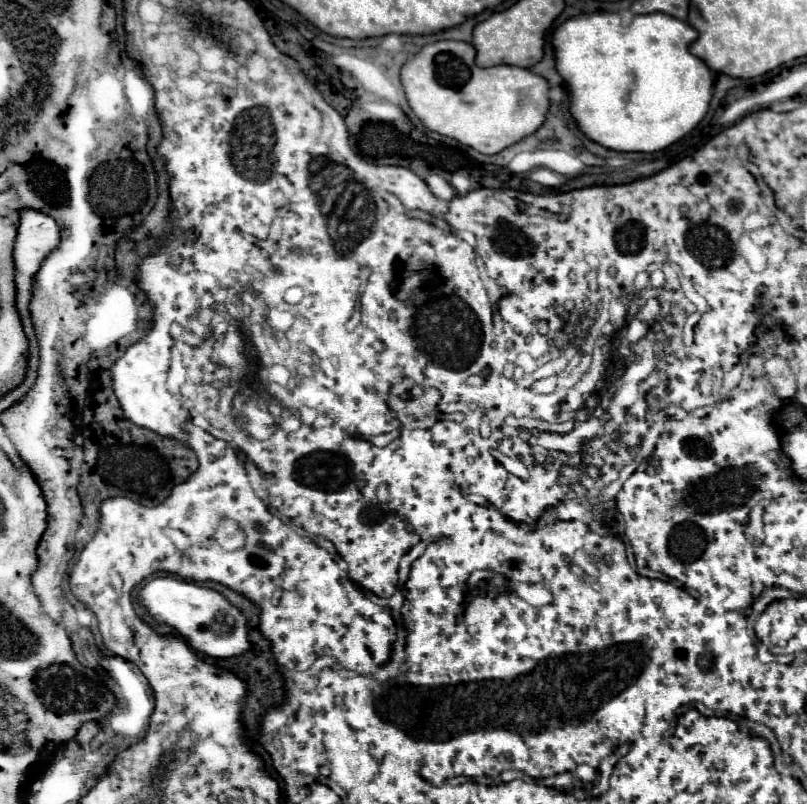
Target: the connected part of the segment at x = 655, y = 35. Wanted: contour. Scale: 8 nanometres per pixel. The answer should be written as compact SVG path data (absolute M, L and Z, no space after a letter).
M593 12L593 14L579 14L573 16L569 20L565 20L563 24L559 24L551 36L551 44L553 44L553 52L555 52L555 68L559 72L559 76L565 82L565 90L569 90L567 94L571 94L571 116L575 118L579 130L593 142L617 150L617 152L657 152L663 150L667 146L671 146L673 142L681 140L685 134L689 134L707 114L709 110L709 102L711 102L711 90L713 90L713 72L705 66L703 60L699 60L697 56L693 56L689 52L689 44L697 38L699 34L695 32L693 26L689 26L683 20L675 20L673 16L667 16L663 12L653 12L647 16L633 16L633 22L629 26L623 26L621 16L617 12Z

